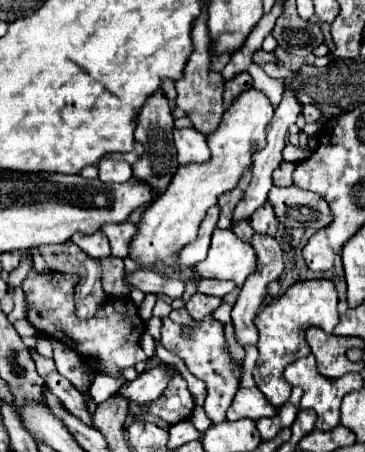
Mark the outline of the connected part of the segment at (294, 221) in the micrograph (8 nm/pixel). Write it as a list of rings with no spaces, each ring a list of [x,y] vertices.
[[[298,186],[272,188],[268,200],[276,206],[276,216],[286,228],[310,228],[320,230],[332,224],[332,210],[324,198],[314,192],[306,192]]]

